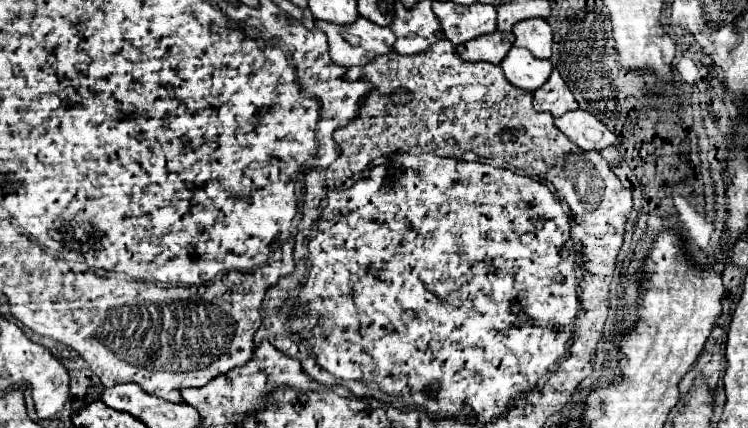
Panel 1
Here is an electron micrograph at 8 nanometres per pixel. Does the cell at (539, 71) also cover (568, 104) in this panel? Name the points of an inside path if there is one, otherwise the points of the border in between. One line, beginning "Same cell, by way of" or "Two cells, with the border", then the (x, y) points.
Two cells, with the border (533, 94), (535, 91), (539, 90), (539, 87), (542, 87), (547, 82), (547, 79), (550, 79), (551, 73), (554, 70), (556, 70)

